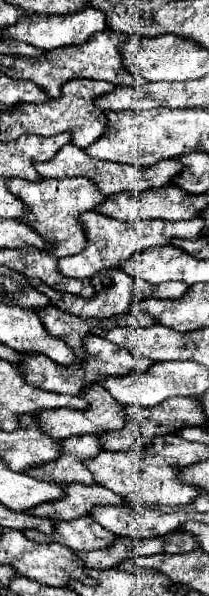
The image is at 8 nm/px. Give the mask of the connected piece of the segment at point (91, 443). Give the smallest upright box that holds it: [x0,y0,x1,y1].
[28,436,102,486]

